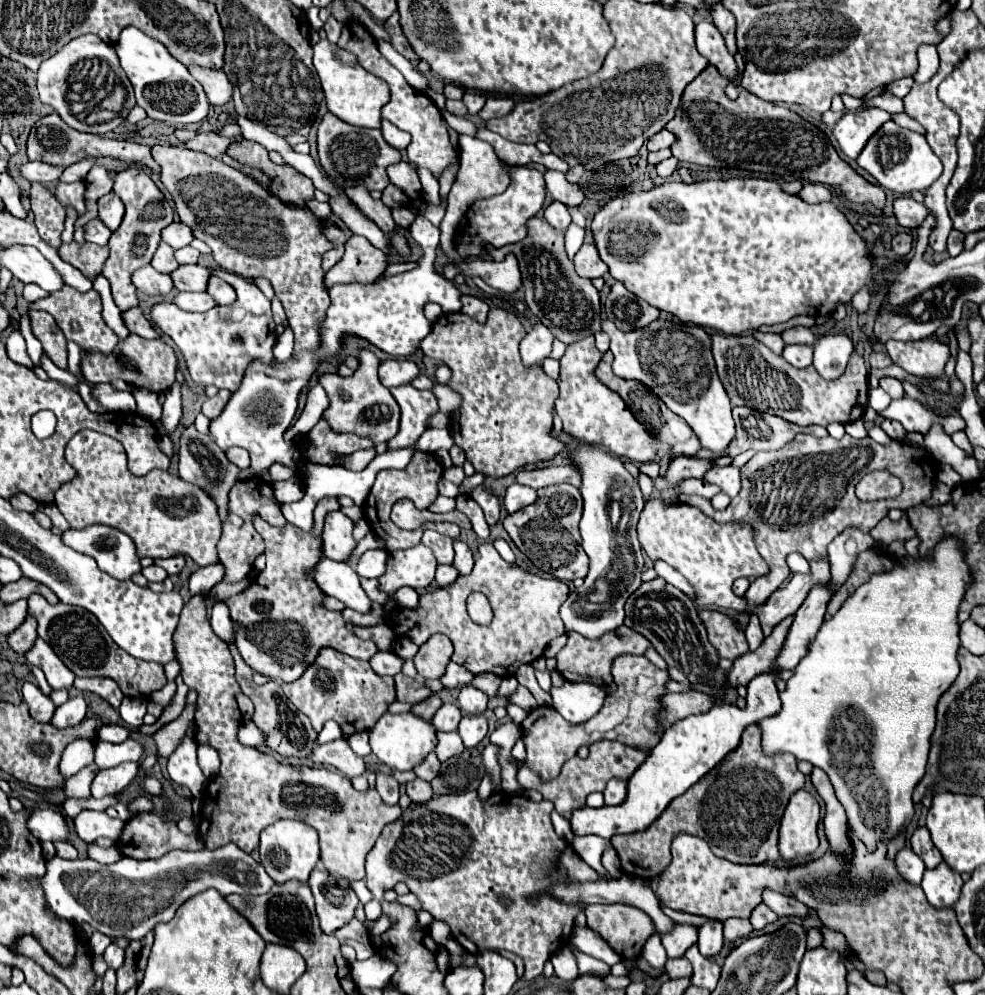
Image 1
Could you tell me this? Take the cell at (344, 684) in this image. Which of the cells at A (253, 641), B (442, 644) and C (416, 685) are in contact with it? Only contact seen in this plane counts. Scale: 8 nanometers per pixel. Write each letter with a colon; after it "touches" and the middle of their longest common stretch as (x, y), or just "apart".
A: touches (317, 654)
B: apart
C: touches (394, 688)

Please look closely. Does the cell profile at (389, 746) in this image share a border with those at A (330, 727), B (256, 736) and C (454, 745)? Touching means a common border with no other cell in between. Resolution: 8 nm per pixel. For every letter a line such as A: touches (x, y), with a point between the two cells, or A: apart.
A: apart
B: apart
C: touches (436, 741)

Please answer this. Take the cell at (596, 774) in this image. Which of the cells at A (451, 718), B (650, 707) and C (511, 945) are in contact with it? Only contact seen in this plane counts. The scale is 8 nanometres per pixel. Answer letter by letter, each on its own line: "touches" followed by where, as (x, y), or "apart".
A: apart
B: touches (539, 776)
C: touches (551, 801)

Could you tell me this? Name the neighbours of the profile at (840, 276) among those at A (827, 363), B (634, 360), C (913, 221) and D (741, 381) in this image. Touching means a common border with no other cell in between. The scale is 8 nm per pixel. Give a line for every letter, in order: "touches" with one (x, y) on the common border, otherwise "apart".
A: apart
B: touches (683, 322)
C: apart
D: touches (742, 333)

